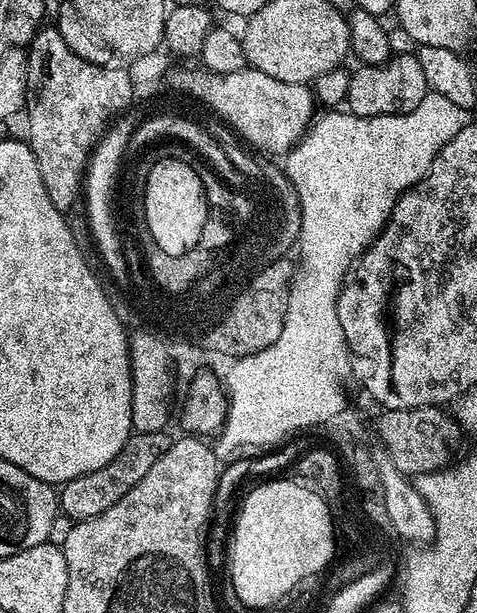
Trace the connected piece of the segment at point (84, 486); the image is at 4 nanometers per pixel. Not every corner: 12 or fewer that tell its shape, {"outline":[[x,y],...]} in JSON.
{"outline":[[134,432],[120,454],[61,485],[77,522],[116,506],[170,449],[172,436]]}

